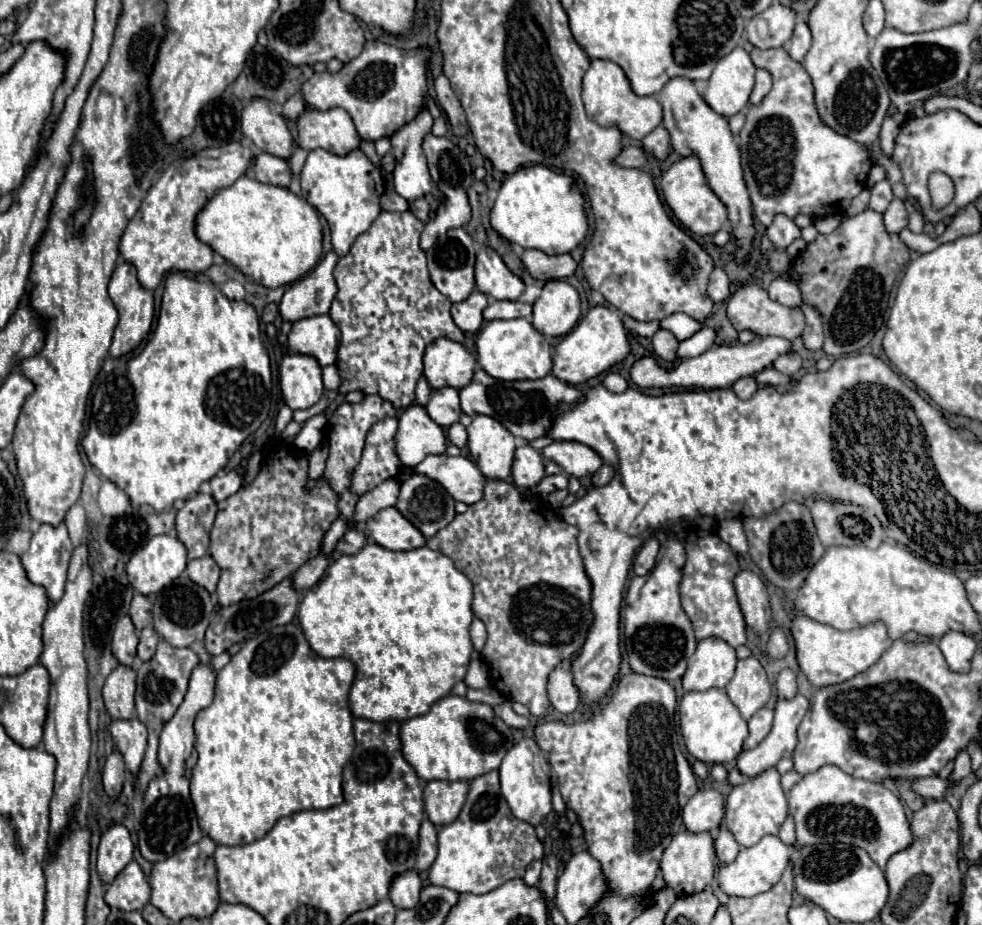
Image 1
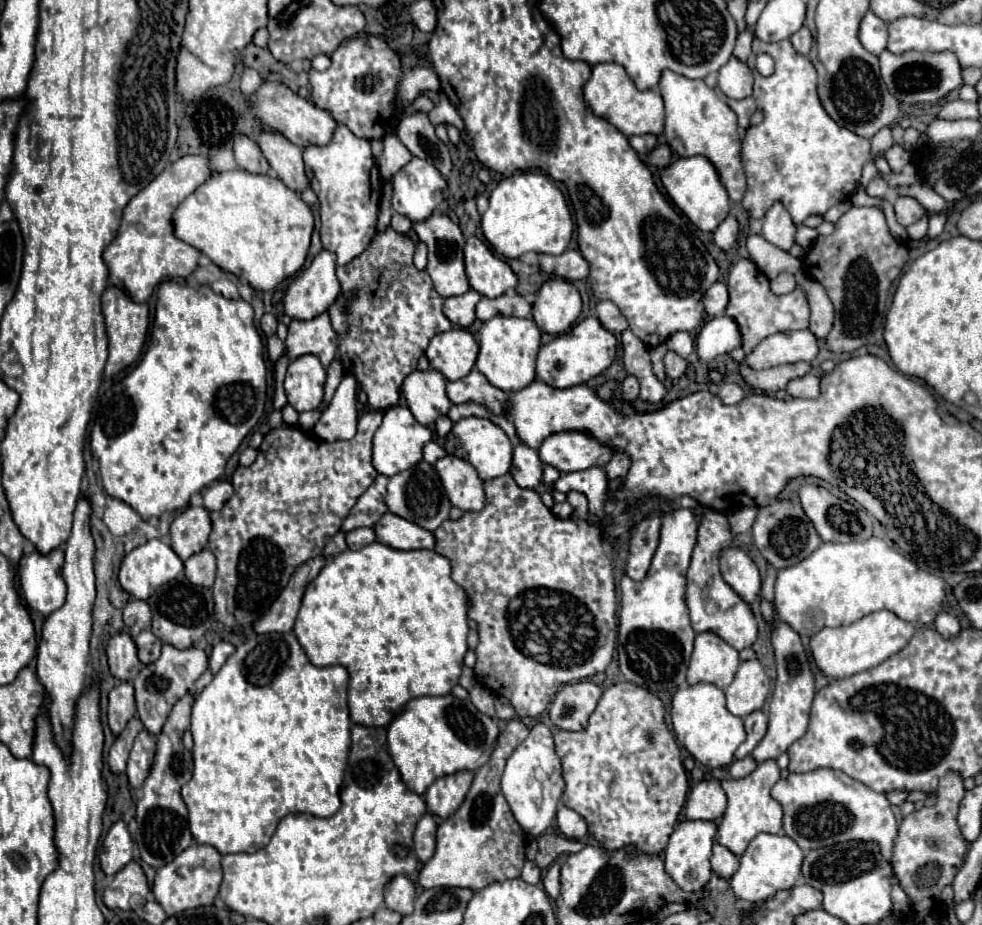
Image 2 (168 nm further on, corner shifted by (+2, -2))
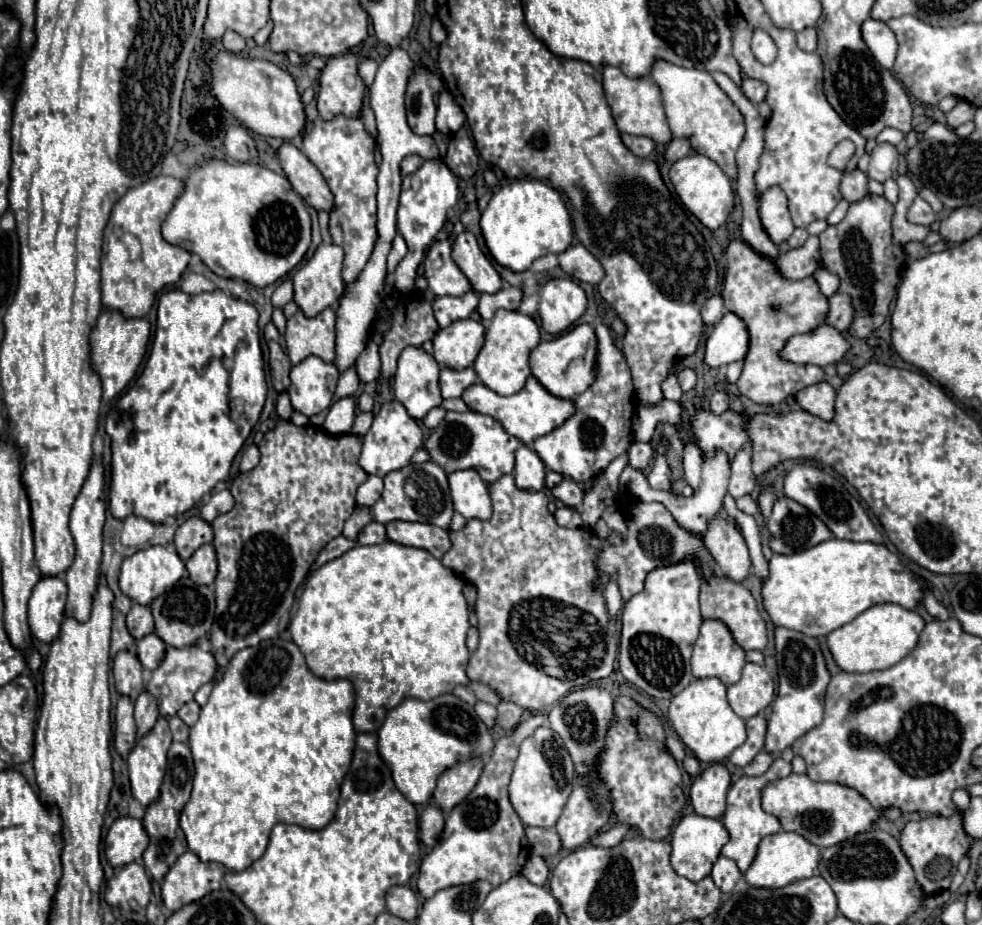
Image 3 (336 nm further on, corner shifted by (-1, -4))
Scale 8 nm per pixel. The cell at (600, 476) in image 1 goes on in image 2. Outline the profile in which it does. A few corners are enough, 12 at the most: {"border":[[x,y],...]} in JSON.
{"border":[[615,454],[605,474],[609,480],[623,478],[629,470],[629,458]]}

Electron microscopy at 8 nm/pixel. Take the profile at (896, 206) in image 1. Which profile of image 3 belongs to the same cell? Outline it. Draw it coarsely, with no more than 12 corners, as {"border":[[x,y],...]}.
{"border":[[920,196],[908,210],[912,224],[930,226],[936,214]]}

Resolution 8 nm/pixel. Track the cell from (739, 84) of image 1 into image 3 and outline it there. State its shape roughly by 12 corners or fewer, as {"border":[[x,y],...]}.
{"border":[[744,78],[742,92],[752,104],[766,100],[768,86],[760,80]]}

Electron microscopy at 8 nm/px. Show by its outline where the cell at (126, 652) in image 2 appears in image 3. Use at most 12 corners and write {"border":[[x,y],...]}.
{"border":[[134,652],[114,658],[114,686],[136,700],[144,690],[142,664]]}

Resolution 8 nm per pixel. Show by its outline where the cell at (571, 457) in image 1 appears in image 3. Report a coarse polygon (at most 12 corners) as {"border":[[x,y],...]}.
{"border":[[596,324],[596,378],[532,442],[578,484],[632,444],[630,368]]}

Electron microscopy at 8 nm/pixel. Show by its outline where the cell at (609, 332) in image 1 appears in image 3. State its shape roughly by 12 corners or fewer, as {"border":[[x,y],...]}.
{"border":[[578,324],[530,352],[532,376],[552,396],[592,384],[596,334]]}

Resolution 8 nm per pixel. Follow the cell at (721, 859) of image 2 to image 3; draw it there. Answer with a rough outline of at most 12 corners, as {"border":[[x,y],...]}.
{"border":[[720,856],[712,880],[722,892],[732,892],[742,878],[734,860]]}

